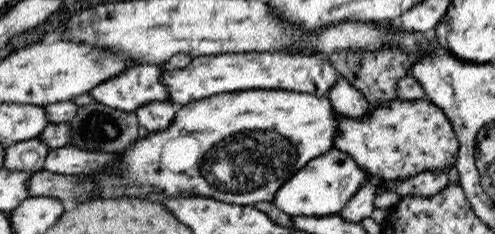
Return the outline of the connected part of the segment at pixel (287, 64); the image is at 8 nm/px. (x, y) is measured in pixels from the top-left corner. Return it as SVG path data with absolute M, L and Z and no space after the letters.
M247 52L194 57L183 69L161 71L163 84L171 94L171 103L187 105L219 93L247 91L247 89L273 89L313 93L325 96L341 75L327 58L320 55L287 54L282 52Z

